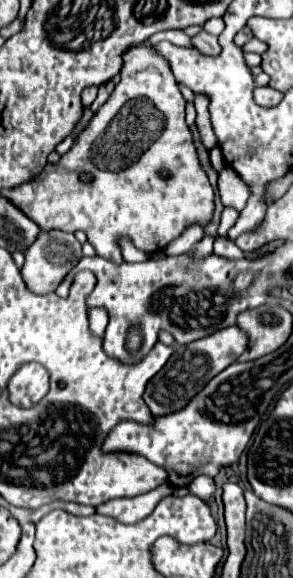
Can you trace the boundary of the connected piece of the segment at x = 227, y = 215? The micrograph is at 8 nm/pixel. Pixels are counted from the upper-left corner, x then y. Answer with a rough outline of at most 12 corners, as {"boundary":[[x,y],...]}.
{"boundary":[[225,208],[217,236],[227,236],[227,230],[235,224],[237,212]]}

